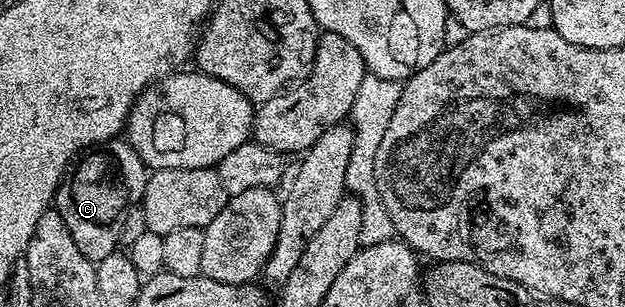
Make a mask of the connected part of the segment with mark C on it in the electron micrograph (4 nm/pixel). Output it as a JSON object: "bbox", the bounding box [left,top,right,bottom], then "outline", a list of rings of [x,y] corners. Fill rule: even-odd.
{"bbox":[55,140,146,264],"outline":[[[125,140],[101,142],[70,165],[57,189],[55,209],[63,216],[63,224],[67,224],[75,245],[87,260],[96,264],[103,256],[118,253],[123,220],[140,203],[146,177],[145,161]]]}

